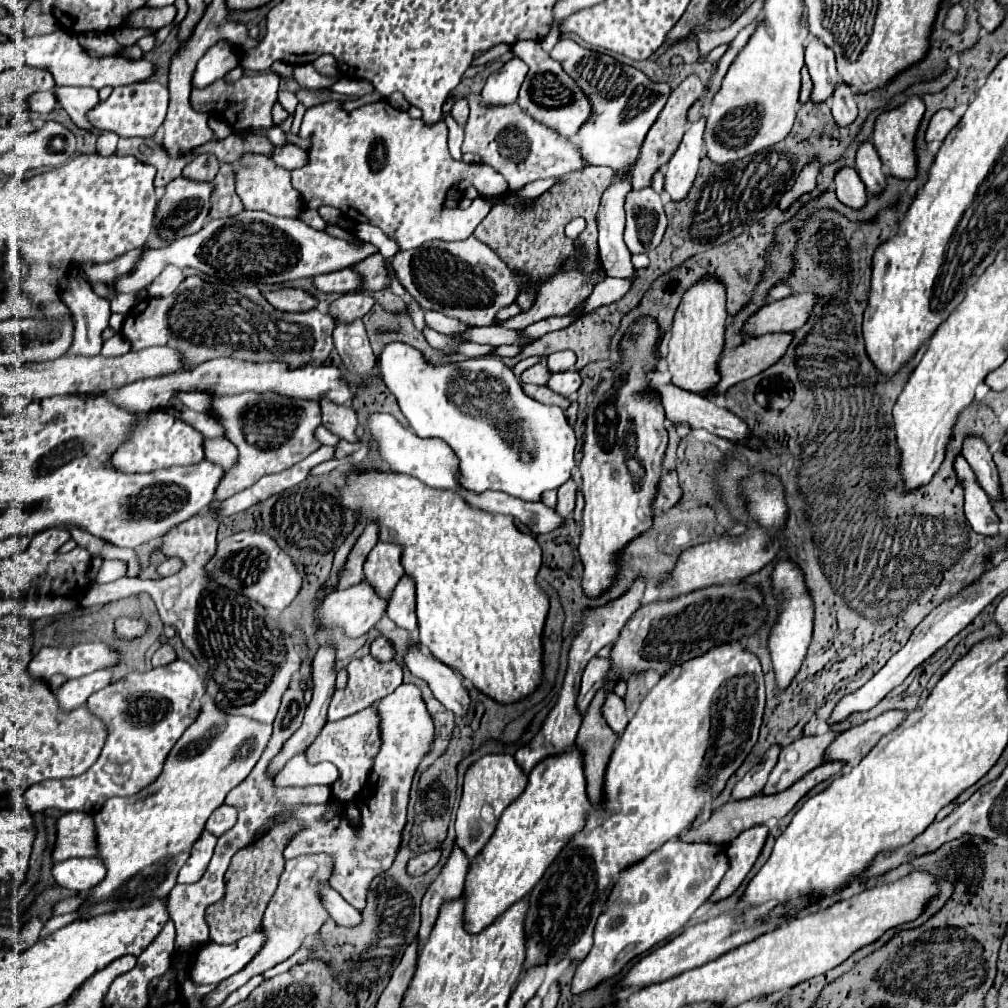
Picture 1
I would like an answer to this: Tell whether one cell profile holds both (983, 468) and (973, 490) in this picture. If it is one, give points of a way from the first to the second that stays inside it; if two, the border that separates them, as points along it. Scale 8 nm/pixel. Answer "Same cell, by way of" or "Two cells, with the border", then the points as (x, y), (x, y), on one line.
Two cells, with the border (962, 456), (970, 464), (978, 485), (982, 486), (982, 489), (984, 489), (987, 496), (993, 502)

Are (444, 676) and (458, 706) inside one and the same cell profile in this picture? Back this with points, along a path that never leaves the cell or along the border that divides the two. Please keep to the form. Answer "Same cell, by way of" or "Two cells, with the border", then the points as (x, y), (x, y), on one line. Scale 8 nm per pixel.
Same cell, by way of (455, 705)

